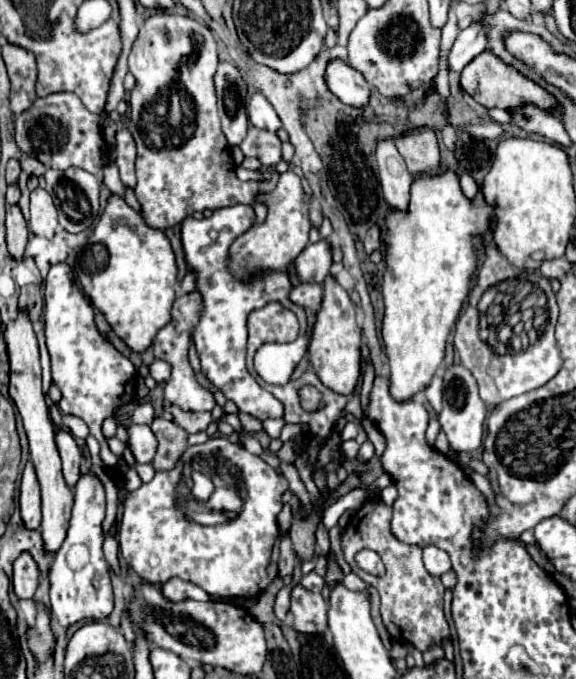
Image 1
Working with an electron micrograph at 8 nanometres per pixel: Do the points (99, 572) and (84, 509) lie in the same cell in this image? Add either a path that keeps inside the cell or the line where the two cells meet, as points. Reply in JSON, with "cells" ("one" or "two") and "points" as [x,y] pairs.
{"cells":"one","points":[[96,563],[95,542],[82,523]]}

